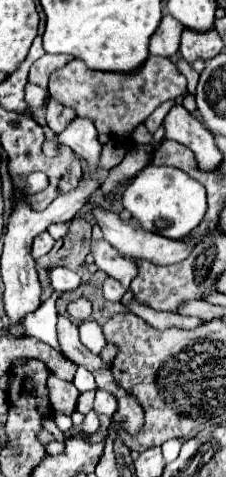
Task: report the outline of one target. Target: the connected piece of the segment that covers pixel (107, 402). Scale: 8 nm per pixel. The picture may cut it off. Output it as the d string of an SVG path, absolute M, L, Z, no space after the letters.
M96 390L96 400L94 400L94 410L98 414L106 414L112 416L116 412L116 398L110 392L104 390Z

